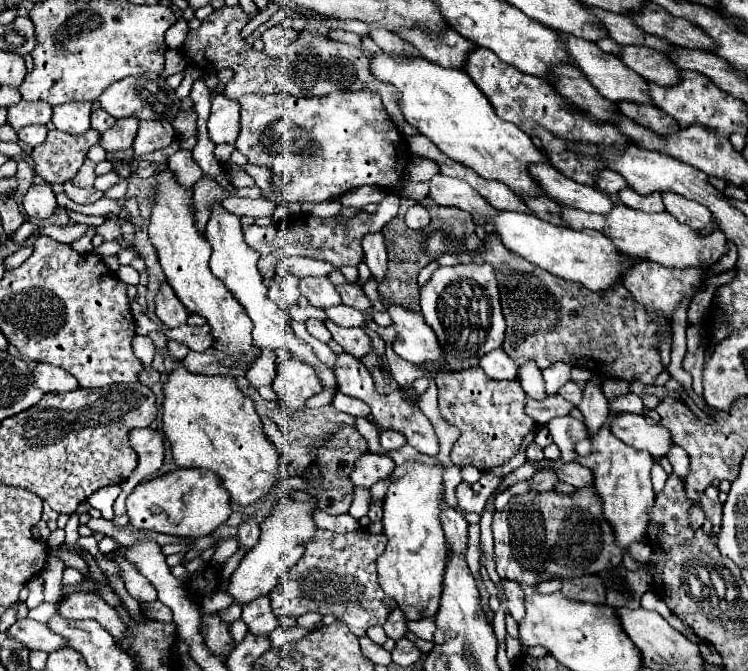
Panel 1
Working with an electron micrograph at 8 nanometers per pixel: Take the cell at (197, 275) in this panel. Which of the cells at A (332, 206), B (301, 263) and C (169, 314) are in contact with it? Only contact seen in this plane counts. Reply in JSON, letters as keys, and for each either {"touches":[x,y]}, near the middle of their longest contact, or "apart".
{"A":"apart","B":"apart","C":{"touches":[177,297]}}

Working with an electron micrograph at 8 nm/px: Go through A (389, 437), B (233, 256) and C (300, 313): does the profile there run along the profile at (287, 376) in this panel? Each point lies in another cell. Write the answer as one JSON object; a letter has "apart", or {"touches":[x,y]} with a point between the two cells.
{"A":"apart","B":{"touches":[311,366]},"C":"apart"}

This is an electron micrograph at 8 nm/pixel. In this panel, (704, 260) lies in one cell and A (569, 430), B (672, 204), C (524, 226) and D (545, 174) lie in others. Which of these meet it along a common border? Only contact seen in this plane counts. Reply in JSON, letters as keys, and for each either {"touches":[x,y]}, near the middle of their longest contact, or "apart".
{"A":"apart","B":{"touches":[679,221]},"C":{"touches":[601,234]},"D":{"touches":[590,212]}}

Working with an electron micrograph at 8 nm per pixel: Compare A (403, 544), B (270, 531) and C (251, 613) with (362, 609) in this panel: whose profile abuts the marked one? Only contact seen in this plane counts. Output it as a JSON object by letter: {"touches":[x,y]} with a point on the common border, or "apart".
{"A":{"touches":[377,572]},"B":{"touches":[295,563]},"C":{"touches":[271,608]}}

